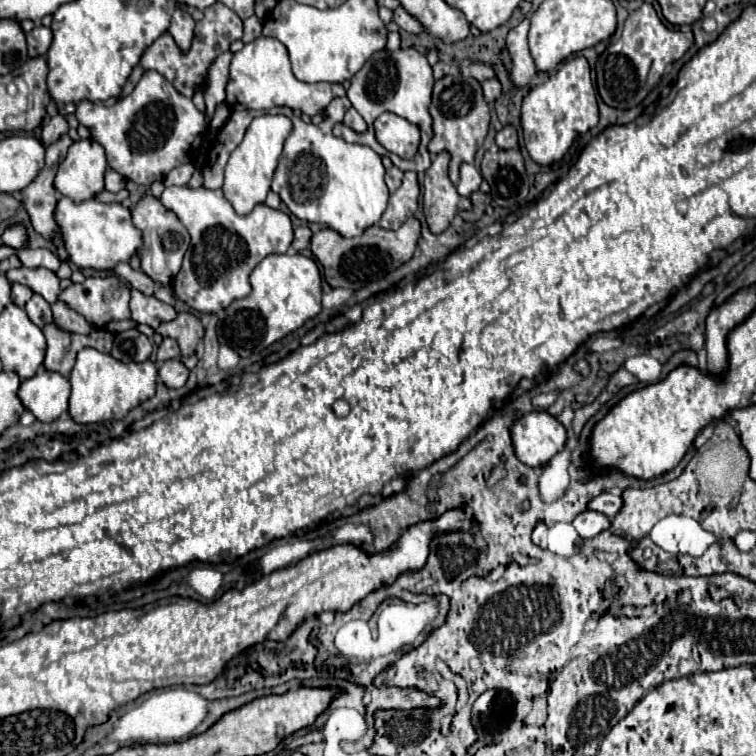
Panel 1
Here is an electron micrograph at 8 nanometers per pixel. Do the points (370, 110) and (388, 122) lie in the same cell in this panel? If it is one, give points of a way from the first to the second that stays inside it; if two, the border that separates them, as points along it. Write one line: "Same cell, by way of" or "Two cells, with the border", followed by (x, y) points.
Two cells, with the border (418, 149), (421, 140), (420, 129), (414, 123), (391, 112), (383, 113), (374, 120)

